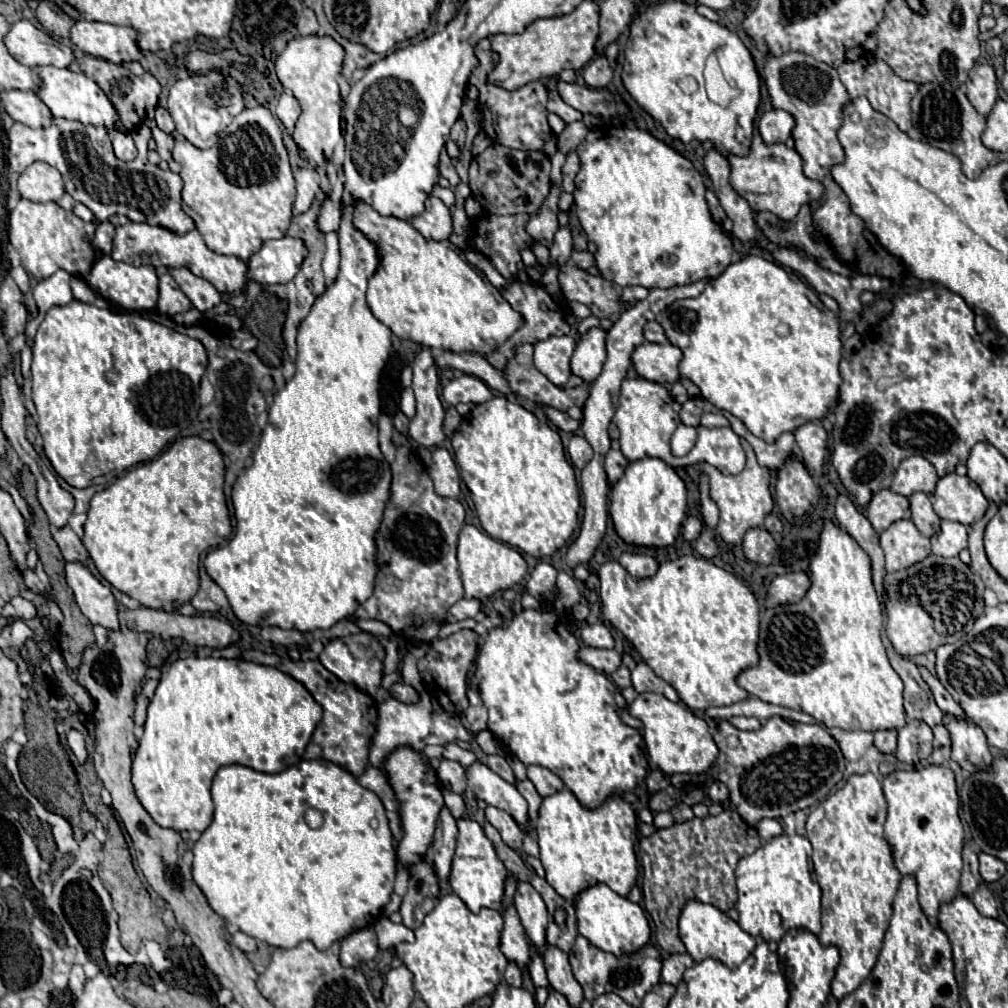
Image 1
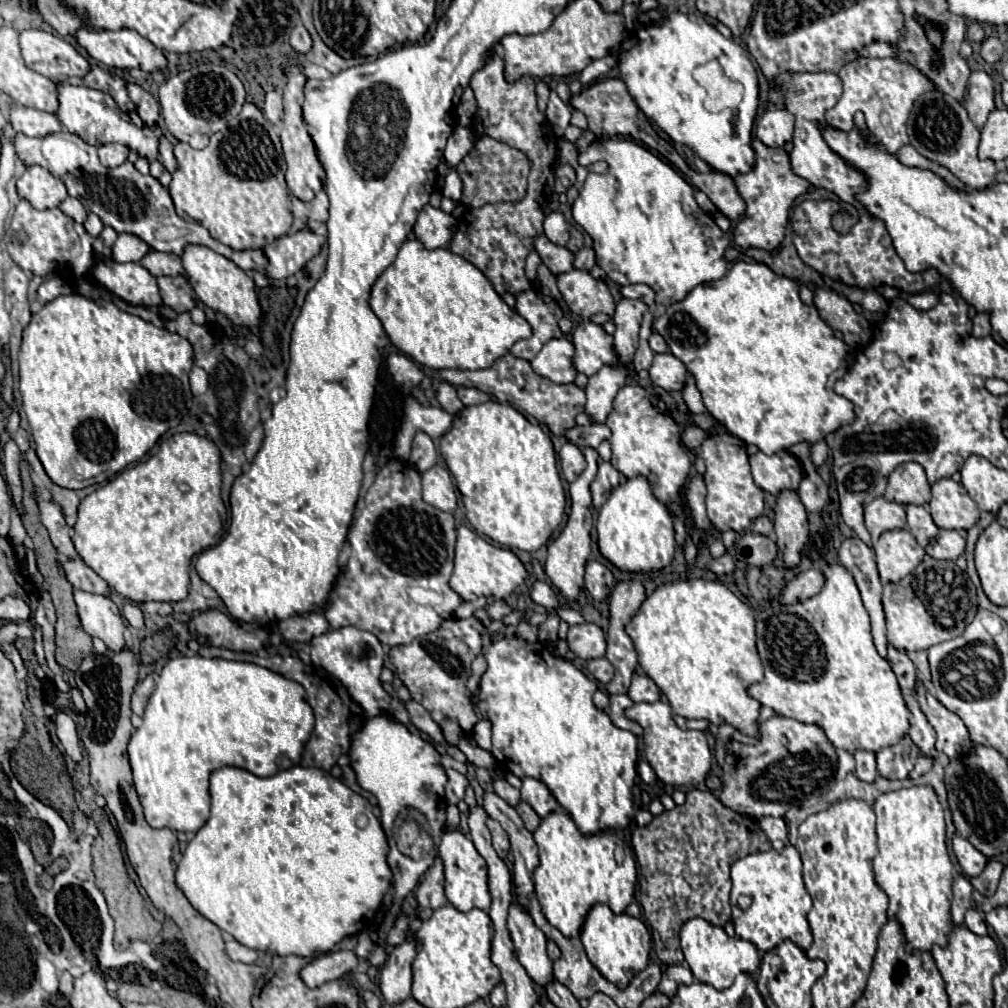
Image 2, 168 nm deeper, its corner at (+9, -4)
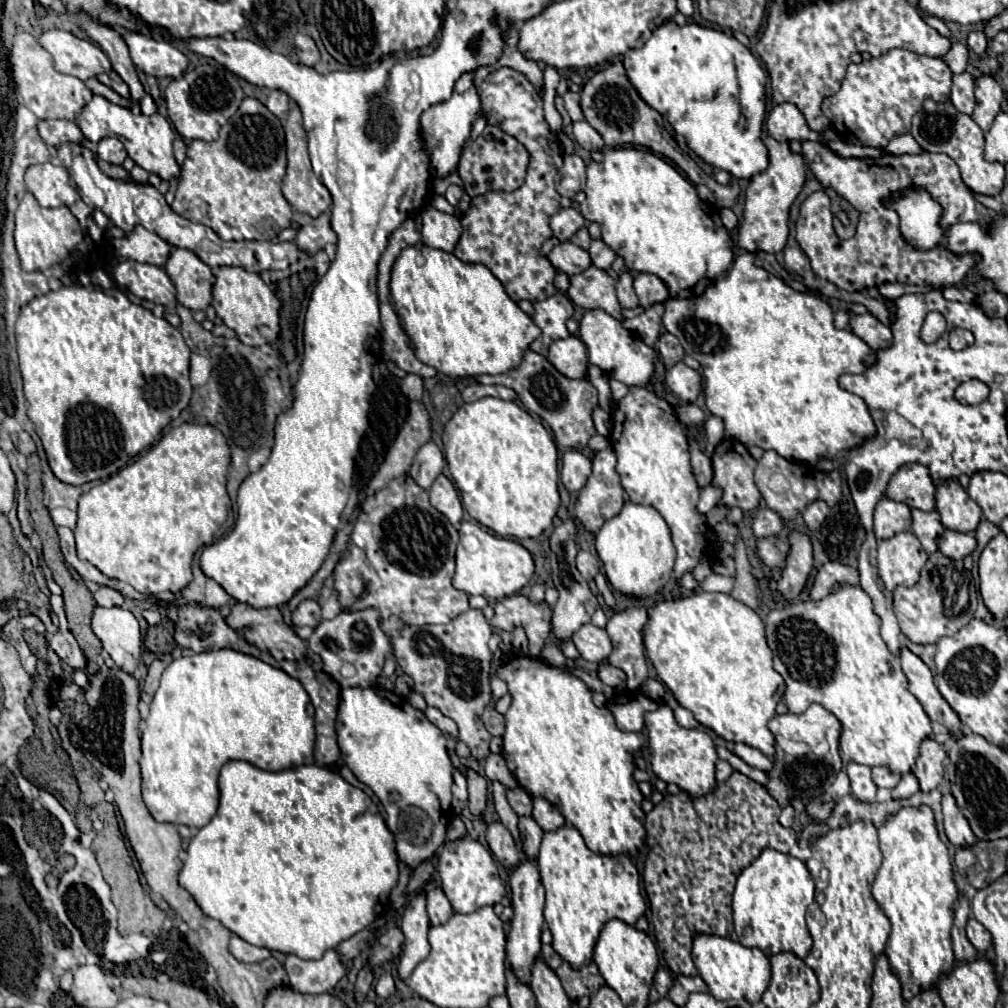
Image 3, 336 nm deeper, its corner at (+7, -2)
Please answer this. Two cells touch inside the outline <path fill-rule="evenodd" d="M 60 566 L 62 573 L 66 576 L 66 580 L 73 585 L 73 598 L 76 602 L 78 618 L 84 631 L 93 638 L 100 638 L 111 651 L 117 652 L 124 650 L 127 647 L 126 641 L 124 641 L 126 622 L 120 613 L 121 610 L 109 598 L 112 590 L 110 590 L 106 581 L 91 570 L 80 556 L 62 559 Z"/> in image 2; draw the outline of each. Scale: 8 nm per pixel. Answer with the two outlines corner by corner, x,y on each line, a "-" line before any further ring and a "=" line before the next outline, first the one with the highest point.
80,556
67,558
60,561
62,573
66,580
73,585
73,588
82,589
88,593
110,596
112,590
109,585
99,577
96,572
91,570
=
73,588
73,598
78,618
88,635
100,638
109,650
114,652
127,647
124,641
126,622
120,613
121,610
109,596

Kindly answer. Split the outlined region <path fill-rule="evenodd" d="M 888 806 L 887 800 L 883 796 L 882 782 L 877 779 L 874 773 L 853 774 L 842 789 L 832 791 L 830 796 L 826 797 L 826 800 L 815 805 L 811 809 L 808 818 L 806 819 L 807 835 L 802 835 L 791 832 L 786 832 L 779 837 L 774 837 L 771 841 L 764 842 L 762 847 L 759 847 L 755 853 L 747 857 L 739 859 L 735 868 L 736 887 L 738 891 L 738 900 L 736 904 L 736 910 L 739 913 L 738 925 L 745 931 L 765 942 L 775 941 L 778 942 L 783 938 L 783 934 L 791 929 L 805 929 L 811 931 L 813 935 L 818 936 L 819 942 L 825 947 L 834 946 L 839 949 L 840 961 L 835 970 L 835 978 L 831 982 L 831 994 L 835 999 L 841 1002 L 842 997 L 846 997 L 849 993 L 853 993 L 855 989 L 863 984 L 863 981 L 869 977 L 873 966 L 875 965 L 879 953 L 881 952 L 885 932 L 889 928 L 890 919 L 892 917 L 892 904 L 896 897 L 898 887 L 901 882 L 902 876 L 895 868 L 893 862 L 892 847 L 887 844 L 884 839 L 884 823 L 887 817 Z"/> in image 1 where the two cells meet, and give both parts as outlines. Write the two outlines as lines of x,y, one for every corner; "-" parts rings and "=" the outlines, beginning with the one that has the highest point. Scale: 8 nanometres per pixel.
864,773
864,774
853,774
848,780
845,786
842,789
832,791
830,796
826,797
826,800
815,805
811,809
808,818
806,819
806,830
807,830
807,839
809,839
812,845
812,856
811,860
811,870
813,871
813,876
819,884
821,889
821,925
822,930
818,936
819,942
825,947
834,946
839,949
840,961
835,970
835,978
831,982
831,994
835,999
838,999
841,1002
842,997
846,997
849,993
853,993
855,989
860,987
863,984
863,981
869,977
873,966
875,965
879,953
881,952
885,932
889,928
890,919
892,917
892,904
893,900
896,897
898,887
901,882
902,876
899,874
899,871
895,868
893,862
893,852
892,847
887,844
886,839
884,839
884,823
887,817
888,806
887,800
883,796
882,782
877,779
874,773
=
786,832
764,842
755,853
739,859
735,868
738,925
765,942
778,942
791,929
805,929
819,936
821,889
811,870
812,845
807,836

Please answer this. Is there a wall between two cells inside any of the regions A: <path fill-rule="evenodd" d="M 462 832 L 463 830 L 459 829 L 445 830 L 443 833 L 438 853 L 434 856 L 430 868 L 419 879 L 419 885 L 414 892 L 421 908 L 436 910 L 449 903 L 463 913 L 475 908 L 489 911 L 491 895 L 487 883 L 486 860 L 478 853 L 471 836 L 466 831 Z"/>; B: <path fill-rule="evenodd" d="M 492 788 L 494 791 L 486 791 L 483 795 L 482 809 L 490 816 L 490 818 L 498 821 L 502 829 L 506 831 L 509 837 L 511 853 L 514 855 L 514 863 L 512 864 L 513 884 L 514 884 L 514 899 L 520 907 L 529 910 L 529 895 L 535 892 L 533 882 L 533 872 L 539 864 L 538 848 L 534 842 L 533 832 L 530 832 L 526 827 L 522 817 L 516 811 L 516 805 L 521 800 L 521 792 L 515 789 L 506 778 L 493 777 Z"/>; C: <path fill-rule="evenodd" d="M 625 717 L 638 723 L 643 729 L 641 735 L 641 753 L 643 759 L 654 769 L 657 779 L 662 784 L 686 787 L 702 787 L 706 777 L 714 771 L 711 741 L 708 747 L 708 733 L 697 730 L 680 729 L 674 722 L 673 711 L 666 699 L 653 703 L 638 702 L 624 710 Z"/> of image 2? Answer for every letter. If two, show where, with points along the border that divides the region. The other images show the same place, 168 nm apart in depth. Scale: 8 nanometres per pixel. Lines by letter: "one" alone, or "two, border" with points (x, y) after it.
A: two, border (437, 853), (443, 865), (443, 889), (448, 902)
B: two, border (492, 792), (495, 792), (514, 807)
C: one

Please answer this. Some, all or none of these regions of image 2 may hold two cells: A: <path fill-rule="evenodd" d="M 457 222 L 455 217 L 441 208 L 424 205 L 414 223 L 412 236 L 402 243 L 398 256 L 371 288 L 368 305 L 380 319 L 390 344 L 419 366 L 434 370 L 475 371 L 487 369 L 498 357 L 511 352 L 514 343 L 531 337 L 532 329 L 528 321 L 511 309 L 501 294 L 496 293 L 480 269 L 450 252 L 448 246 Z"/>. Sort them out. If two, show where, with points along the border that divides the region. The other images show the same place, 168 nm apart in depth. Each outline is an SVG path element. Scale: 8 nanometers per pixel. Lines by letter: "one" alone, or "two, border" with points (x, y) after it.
A: two, border (411, 236), (417, 238), (427, 248), (447, 247)

